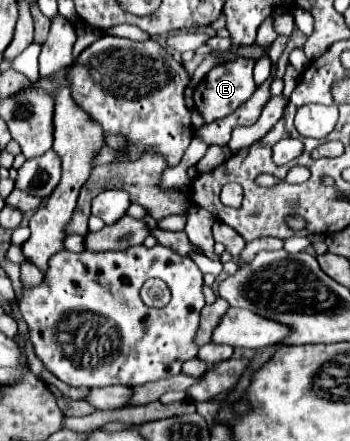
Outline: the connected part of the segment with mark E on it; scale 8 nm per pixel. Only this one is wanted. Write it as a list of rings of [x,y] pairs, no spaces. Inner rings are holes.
[[[239,56],[239,58],[231,60],[231,62],[225,62],[221,66],[213,68],[205,76],[205,80],[199,84],[199,88],[195,88],[195,92],[193,92],[195,108],[203,116],[205,124],[211,124],[211,122],[215,122],[219,118],[225,118],[229,112],[237,110],[245,100],[249,100],[249,96],[257,90],[257,84],[253,82],[253,66],[255,66],[253,58]]]

